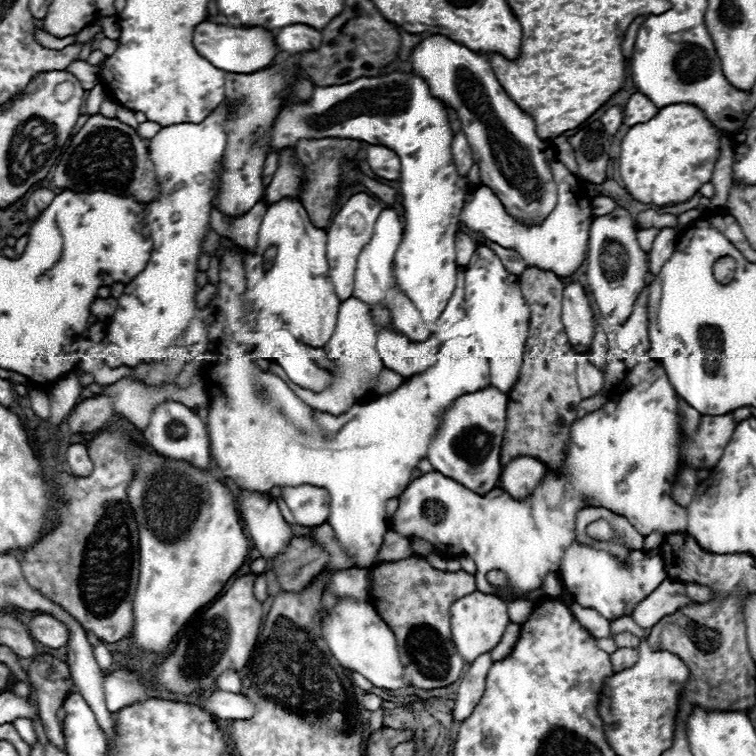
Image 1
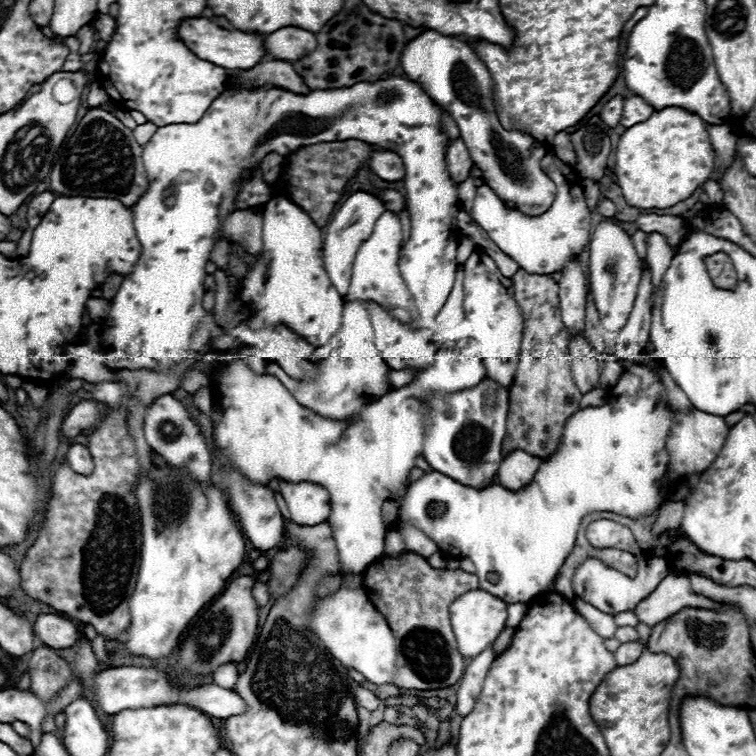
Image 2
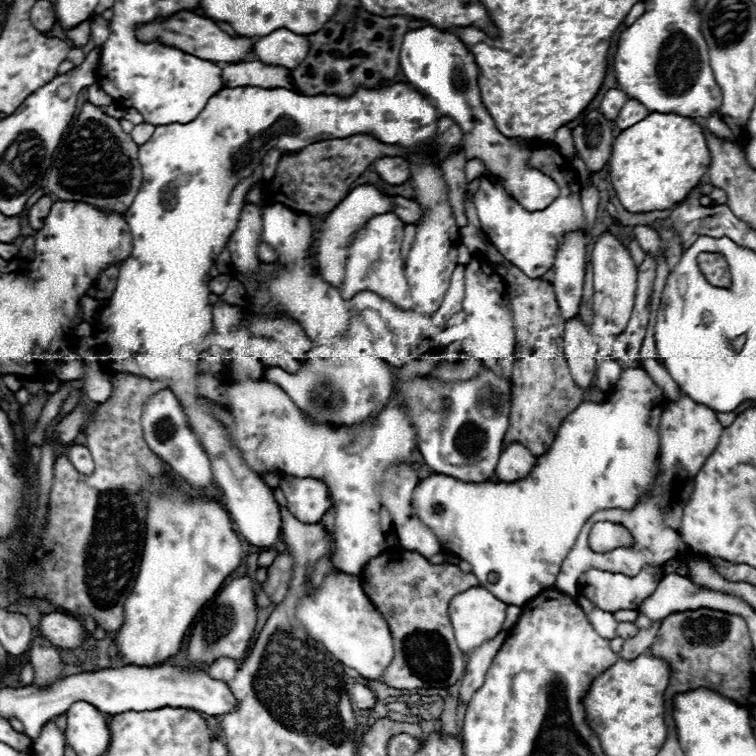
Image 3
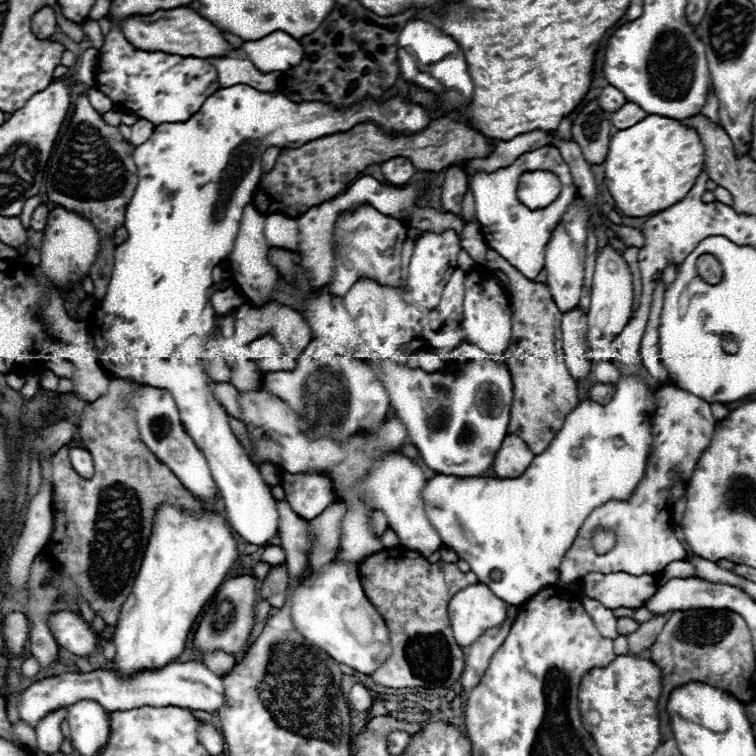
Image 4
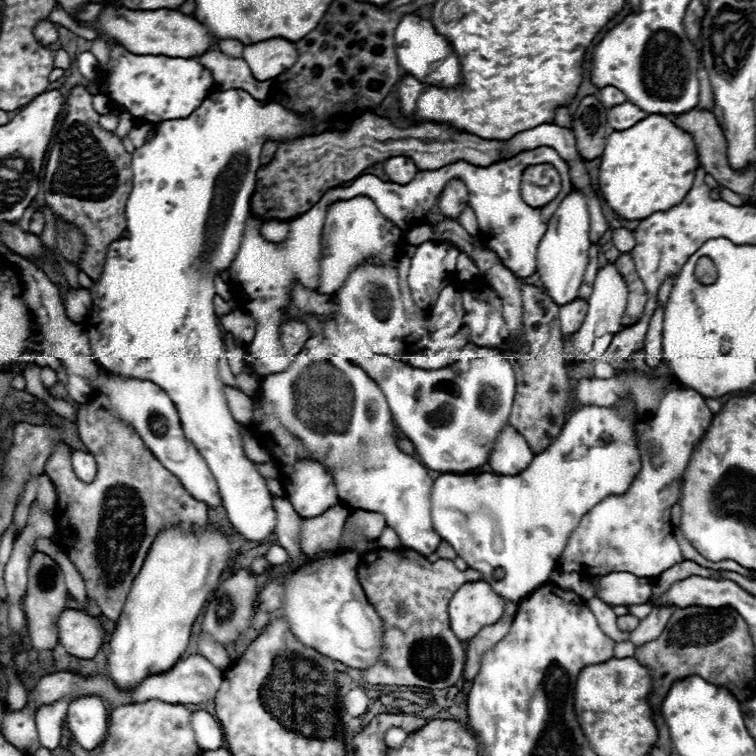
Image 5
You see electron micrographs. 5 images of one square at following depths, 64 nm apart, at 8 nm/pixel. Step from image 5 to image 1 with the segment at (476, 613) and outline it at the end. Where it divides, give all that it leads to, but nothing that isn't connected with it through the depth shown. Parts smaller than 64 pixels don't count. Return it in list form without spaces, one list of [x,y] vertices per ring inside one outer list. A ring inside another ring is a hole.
[[[472,592],[466,594],[462,598],[458,598],[452,606],[450,606],[450,624],[452,624],[452,638],[454,638],[454,646],[458,650],[458,654],[466,660],[466,662],[474,662],[480,654],[490,652],[502,638],[506,626],[508,626],[508,610],[506,610],[506,602],[500,600],[498,596],[492,594],[482,594],[482,592]]]

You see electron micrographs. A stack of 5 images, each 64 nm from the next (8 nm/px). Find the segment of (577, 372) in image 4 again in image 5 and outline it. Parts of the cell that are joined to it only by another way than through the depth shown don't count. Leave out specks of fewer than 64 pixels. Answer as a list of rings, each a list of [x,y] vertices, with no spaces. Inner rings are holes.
[[[576,298],[576,300],[560,306],[560,324],[562,324],[564,334],[570,334],[580,328],[580,324],[586,316],[586,308],[588,308],[588,302],[582,298]]]

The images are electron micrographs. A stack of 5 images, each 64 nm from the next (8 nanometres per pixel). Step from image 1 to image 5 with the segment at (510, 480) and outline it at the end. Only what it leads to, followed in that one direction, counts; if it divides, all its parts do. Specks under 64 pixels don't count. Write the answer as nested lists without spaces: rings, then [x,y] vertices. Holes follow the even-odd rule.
[[[506,424],[494,442],[488,462],[496,474],[514,476],[522,472],[532,462],[532,458],[534,458],[534,452],[530,450],[526,438],[522,438],[518,430]]]

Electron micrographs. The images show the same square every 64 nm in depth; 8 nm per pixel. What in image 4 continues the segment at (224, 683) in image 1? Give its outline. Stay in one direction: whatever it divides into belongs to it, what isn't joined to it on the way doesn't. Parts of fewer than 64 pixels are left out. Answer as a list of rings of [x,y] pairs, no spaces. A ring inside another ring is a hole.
[[[222,650],[206,652],[206,654],[202,656],[202,660],[204,660],[206,666],[210,666],[210,670],[214,670],[218,676],[226,676],[226,674],[234,668],[234,664],[236,664],[234,656],[232,656],[232,654],[226,654],[226,652],[222,652]]]

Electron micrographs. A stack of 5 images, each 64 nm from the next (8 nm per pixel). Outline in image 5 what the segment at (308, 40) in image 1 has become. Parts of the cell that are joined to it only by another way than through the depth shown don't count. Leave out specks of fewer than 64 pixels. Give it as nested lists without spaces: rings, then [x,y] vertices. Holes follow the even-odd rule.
[[[270,38],[254,46],[244,46],[242,58],[246,60],[254,78],[270,80],[288,70],[290,66],[294,66],[298,52],[294,50],[294,42],[282,38]]]

